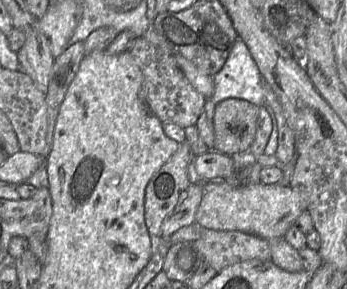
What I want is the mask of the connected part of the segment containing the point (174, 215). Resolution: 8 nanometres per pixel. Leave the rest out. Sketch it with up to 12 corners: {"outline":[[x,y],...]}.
{"outline":[[203,181],[191,184],[162,224],[161,237],[195,222]]}

